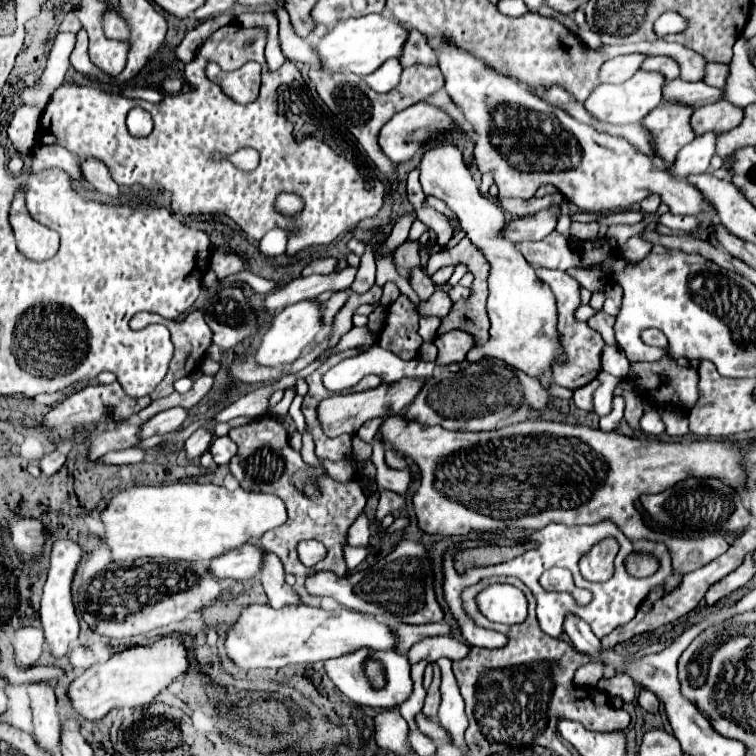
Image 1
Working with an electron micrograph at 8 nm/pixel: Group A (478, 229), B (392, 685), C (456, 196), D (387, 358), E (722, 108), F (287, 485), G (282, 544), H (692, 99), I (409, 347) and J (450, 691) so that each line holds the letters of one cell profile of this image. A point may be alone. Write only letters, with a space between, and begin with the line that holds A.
A C
B
D
E
F G
H
I
J

